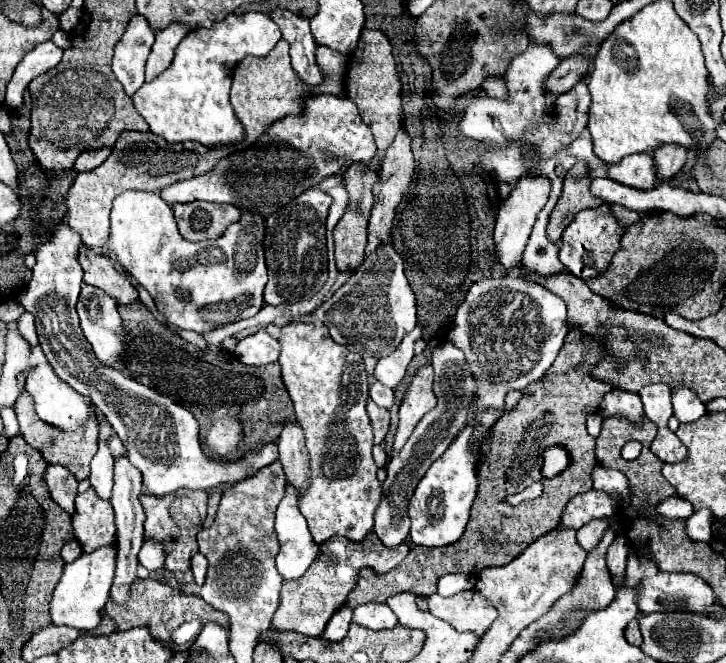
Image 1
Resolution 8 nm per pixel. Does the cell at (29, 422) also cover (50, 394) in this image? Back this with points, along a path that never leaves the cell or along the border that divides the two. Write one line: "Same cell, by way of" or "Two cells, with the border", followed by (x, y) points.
Two cells, with the border (22, 388), (32, 395), (36, 414), (44, 422), (65, 431), (74, 431), (77, 427), (84, 424), (93, 409)

